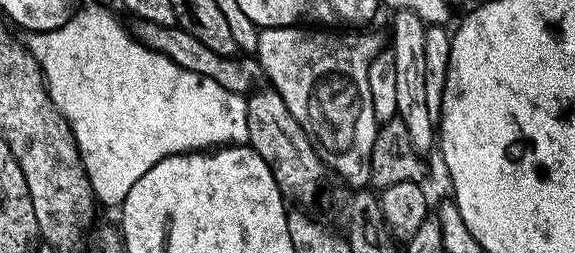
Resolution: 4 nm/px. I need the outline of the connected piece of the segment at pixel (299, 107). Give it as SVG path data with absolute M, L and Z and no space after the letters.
M294 25L292 27L262 27L257 32L257 50L255 58L261 64L261 70L264 78L267 80L268 86L274 87L279 93L279 97L283 97L283 101L287 101L287 109L291 109L291 117L295 117L295 121L299 121L299 125L303 125L303 133L307 133L307 137L311 141L311 145L316 149L318 157L322 159L326 167L333 175L337 174L339 178L345 179L350 189L365 189L370 186L371 176L373 173L373 146L377 140L377 132L379 124L375 117L375 109L371 101L371 88L367 81L367 71L371 69L371 61L375 61L375 57L383 49L381 39L373 31L365 31L369 29L345 29L340 35L337 29L310 29L305 25Z

